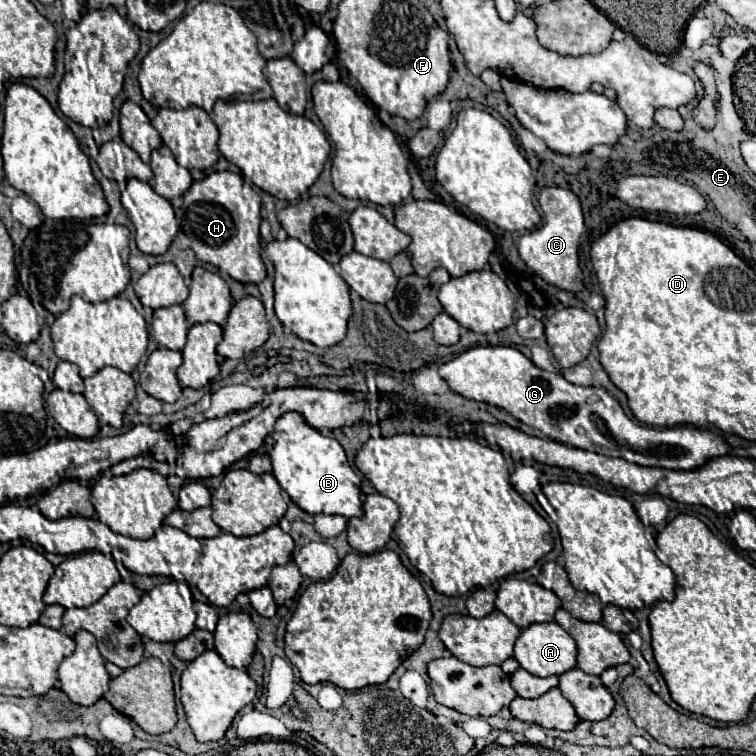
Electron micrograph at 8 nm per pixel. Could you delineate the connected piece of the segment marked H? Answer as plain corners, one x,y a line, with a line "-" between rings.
211,172
183,194
185,218
183,232
191,240
191,250
203,262
227,272
233,280
243,284
259,284
265,280
265,264
261,260
259,222
261,198
259,194
235,172

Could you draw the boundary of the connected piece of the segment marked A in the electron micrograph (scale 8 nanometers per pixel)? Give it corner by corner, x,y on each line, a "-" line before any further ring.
543,622
543,624
531,624
529,628
521,630
521,636
515,642
515,654
513,658
531,672
533,676
559,676
575,666
577,646
573,644
573,638
557,624
557,622

